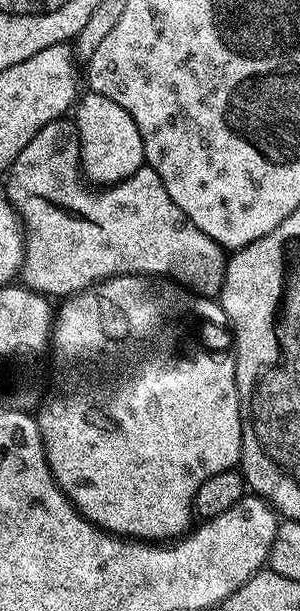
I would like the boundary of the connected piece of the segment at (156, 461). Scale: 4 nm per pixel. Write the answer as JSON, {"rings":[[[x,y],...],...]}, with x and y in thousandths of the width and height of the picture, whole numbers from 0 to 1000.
{"rings":[[[373,452],[363,458],[310,465],[280,478],[257,478],[253,483],[223,486],[203,498],[213,499],[193,504],[193,516],[180,524],[183,574],[190,570],[227,589],[297,589],[307,602],[233,604],[227,637],[203,648],[180,650],[173,656],[163,653],[130,669],[133,709],[173,781],[187,784],[190,795],[227,810],[267,843],[353,871],[483,887],[540,887],[557,881],[597,881],[617,876],[633,864],[627,845],[643,843],[640,817],[660,795],[673,795],[687,782],[783,768],[800,758],[807,691],[787,630],[787,586],[763,571],[757,576],[753,571],[720,565],[753,556],[747,509],[733,506],[717,489],[603,475],[573,462],[510,462],[503,457],[460,452]]]}

